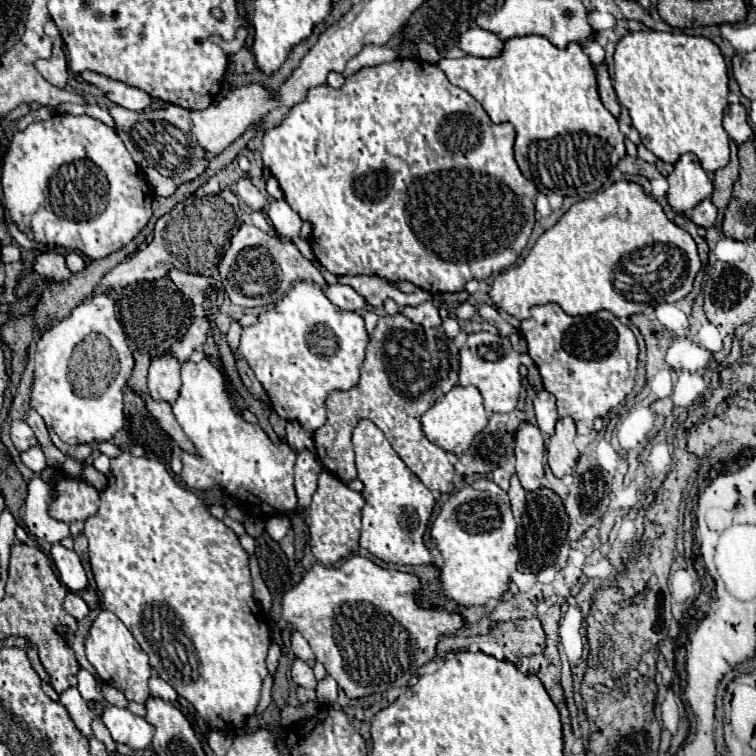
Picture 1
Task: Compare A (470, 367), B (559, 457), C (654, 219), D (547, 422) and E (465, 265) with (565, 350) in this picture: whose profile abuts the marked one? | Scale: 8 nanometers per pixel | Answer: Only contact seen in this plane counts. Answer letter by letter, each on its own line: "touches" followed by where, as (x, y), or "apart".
A: touches (531, 358)
B: touches (573, 421)
C: touches (566, 312)
D: touches (554, 398)
E: apart

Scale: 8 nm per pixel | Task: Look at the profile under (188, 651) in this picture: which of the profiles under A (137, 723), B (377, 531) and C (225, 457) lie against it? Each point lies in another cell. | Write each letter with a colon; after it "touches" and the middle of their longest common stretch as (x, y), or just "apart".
A: apart
B: apart
C: touches (188, 487)

